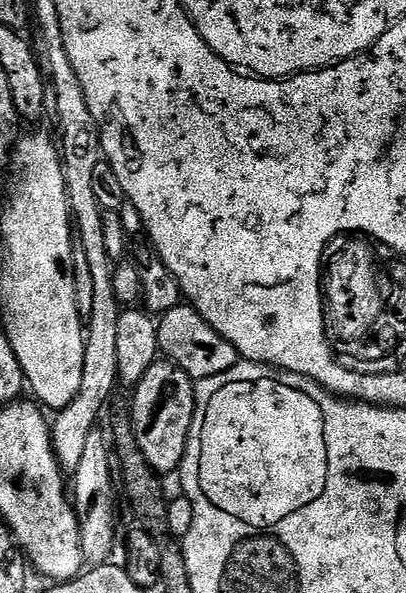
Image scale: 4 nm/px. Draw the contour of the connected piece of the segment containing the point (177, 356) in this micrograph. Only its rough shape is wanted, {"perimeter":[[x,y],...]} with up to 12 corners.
{"perimeter":[[180,303],[158,318],[160,354],[196,383],[229,371],[237,347]]}

